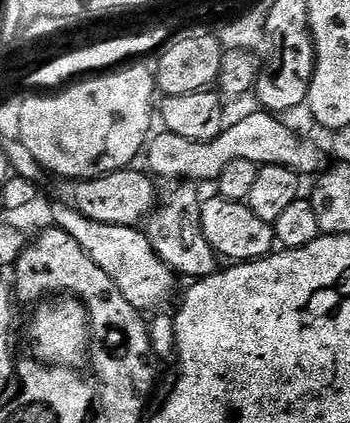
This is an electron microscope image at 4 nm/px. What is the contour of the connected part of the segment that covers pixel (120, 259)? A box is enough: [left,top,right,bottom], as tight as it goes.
[51,184,176,312]

